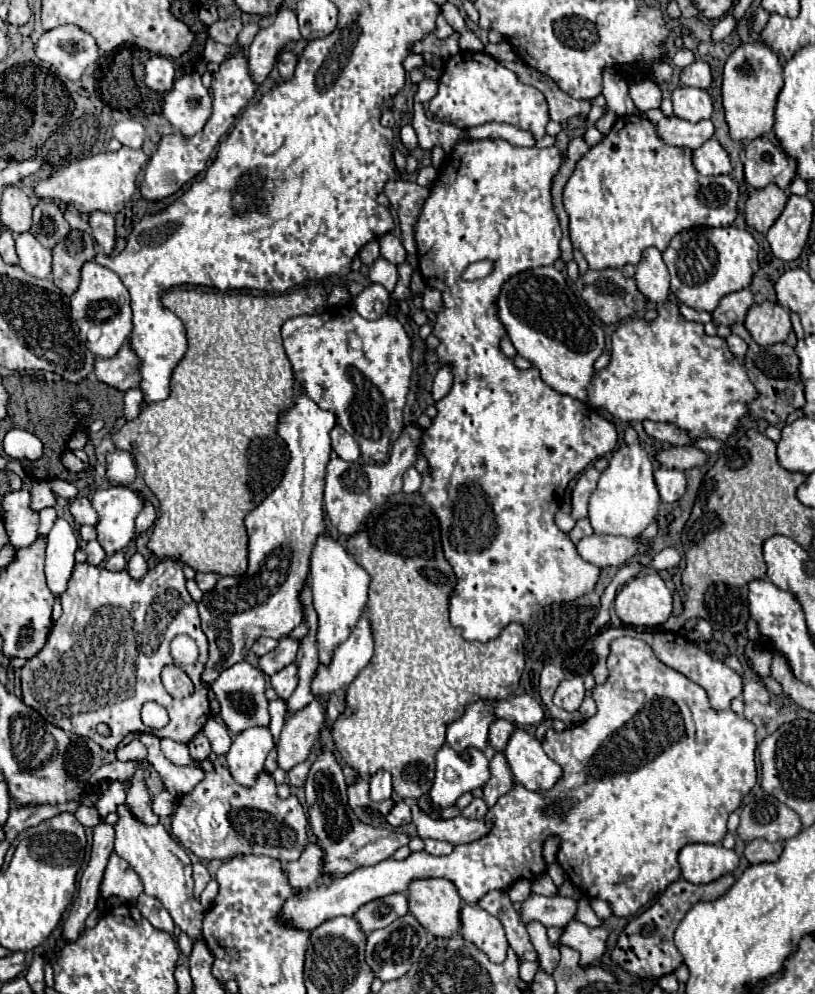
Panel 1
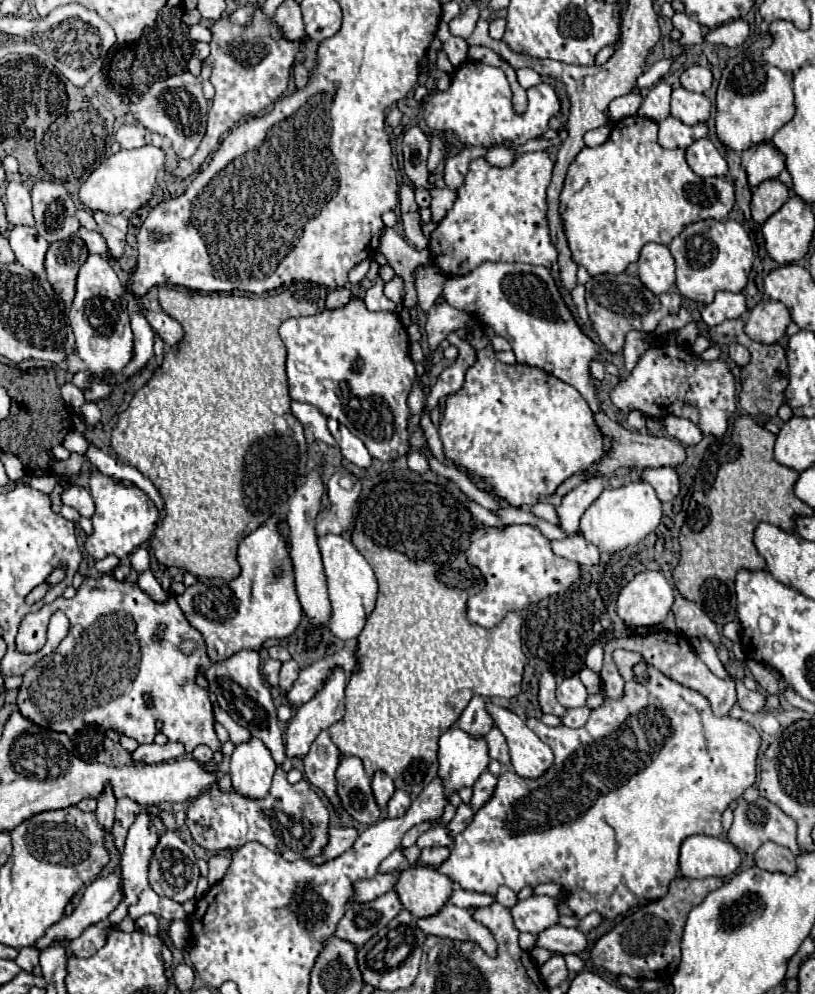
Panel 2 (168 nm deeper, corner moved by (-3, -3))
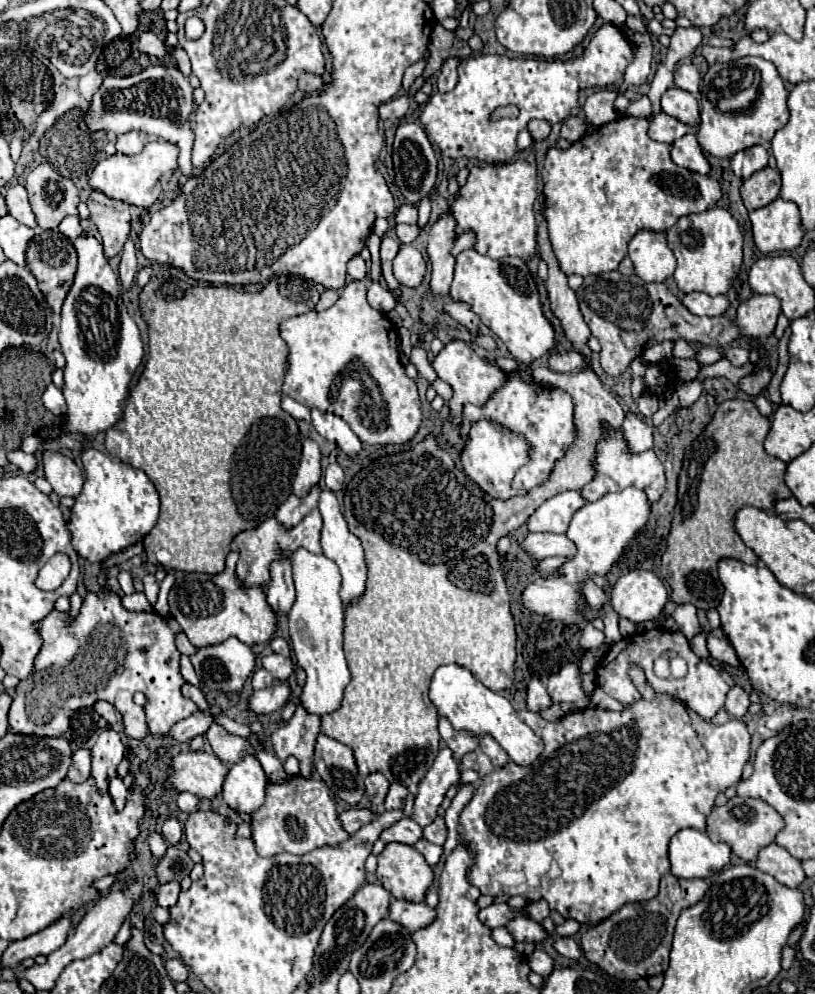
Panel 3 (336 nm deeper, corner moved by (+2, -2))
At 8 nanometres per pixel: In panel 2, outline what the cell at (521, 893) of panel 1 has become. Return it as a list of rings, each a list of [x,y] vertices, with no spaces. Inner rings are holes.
[[[501,886],[495,898],[497,898],[497,902],[499,902],[501,906],[505,906],[505,908],[515,906],[515,902],[517,902],[517,894],[515,894],[511,888],[507,888],[507,886]]]

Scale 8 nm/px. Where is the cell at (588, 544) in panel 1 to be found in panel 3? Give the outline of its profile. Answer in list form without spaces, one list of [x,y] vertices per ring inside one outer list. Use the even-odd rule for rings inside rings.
[[[528,533],[522,541],[524,551],[534,559],[544,557],[572,557],[576,553],[576,545],[566,535],[556,533]]]

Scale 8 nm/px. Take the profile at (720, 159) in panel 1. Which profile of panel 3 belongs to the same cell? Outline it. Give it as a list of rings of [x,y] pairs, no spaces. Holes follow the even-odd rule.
[[[688,133],[686,137],[680,137],[678,141],[674,141],[670,157],[678,167],[690,169],[694,173],[706,175],[710,171],[706,155],[704,155],[702,147],[698,145],[698,139],[694,133]]]

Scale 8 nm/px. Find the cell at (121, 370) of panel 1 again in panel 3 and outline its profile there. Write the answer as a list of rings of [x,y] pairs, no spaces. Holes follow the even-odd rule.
[[[128,237],[122,249],[122,259],[120,259],[120,279],[124,289],[130,289],[130,283],[134,281],[138,271],[138,263],[136,263],[136,245],[134,241]]]

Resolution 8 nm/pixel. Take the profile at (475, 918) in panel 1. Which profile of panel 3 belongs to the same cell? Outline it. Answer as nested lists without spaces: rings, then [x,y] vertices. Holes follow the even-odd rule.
[[[392,899],[388,917],[392,921],[398,921],[404,929],[418,931],[418,929],[430,925],[434,921],[436,913],[426,903],[412,903],[412,901],[406,901],[406,899]]]

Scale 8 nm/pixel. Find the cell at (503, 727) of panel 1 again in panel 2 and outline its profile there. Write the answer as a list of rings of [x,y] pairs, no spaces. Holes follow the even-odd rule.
[[[497,726],[491,728],[491,732],[485,736],[485,740],[489,746],[489,756],[501,764],[509,764],[509,748],[507,748],[507,742]]]

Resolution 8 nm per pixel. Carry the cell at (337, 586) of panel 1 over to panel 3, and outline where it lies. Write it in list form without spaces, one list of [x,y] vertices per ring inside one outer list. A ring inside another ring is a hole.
[[[324,489],[320,495],[320,505],[318,505],[322,519],[324,519],[324,527],[322,527],[322,549],[324,555],[330,557],[332,561],[336,561],[336,565],[340,567],[342,573],[342,601],[350,603],[356,597],[360,597],[364,593],[364,585],[366,585],[366,563],[364,563],[364,551],[362,545],[358,541],[358,537],[354,533],[350,533],[348,523],[344,519],[344,515],[340,513],[340,503],[336,499],[336,495],[330,489]]]

